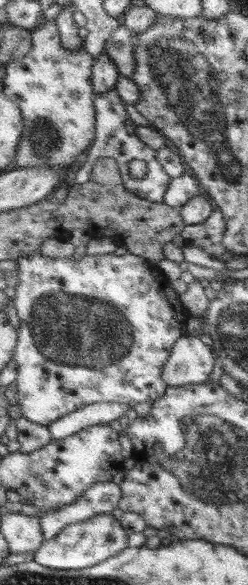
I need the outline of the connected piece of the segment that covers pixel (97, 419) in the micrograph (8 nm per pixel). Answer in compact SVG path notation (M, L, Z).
M104 402L82 406L82 408L68 413L66 417L54 422L49 430L53 439L63 439L90 426L108 425L112 420L118 421L120 417L124 417L129 407L124 404Z

